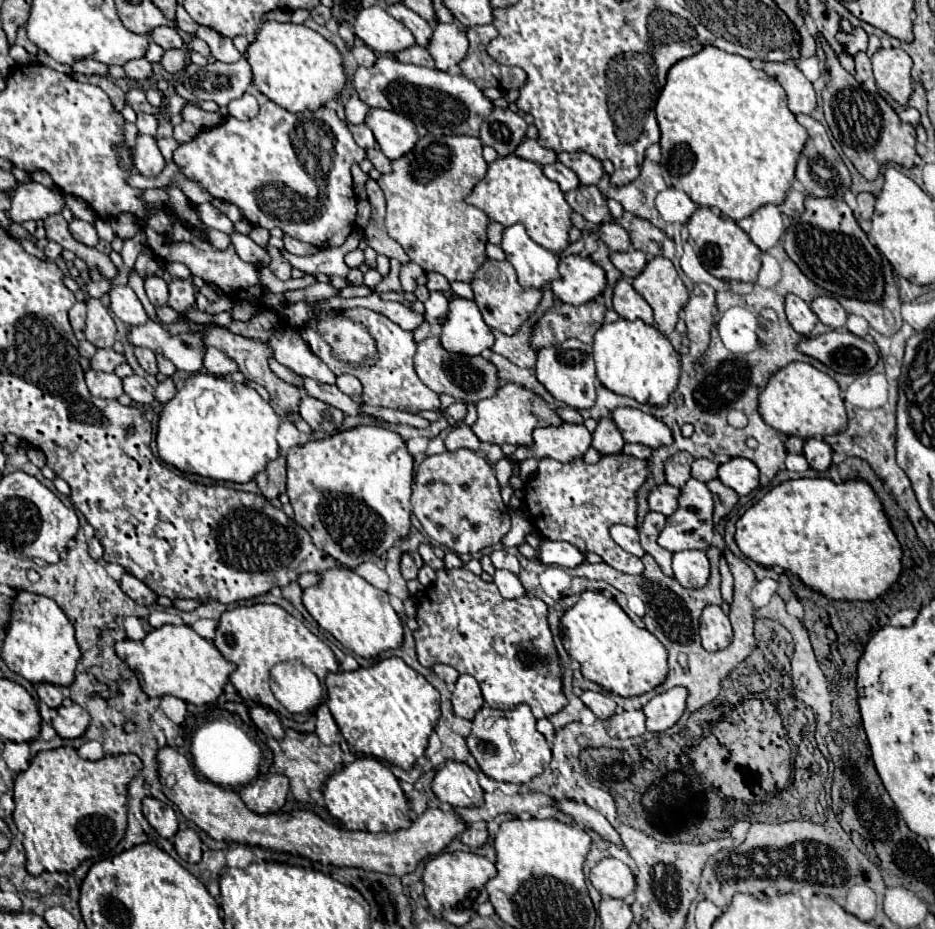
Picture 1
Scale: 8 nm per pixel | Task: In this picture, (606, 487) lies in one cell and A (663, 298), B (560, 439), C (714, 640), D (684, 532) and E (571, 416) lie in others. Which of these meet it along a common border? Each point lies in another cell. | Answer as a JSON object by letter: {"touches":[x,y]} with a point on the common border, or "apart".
{"A":"apart","B":{"touches":[558,460]},"C":"apart","D":"apart","E":"apart"}

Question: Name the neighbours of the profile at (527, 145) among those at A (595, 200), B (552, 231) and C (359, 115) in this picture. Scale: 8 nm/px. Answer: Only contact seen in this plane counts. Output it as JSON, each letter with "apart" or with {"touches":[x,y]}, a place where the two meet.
{"A":"apart","B":{"touches":[527,159]},"C":"apart"}

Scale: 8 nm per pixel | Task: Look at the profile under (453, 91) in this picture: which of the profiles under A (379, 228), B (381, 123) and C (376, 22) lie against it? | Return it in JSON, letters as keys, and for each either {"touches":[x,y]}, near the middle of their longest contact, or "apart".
{"A":"apart","B":{"touches":[395,112]},"C":{"touches":[386,54]}}

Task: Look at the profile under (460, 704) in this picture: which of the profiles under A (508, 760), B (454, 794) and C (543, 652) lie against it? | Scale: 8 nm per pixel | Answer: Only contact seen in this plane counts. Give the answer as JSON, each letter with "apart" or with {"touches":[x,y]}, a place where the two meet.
{"A":{"touches":[476,712]},"B":"apart","C":{"touches":[478,684]}}

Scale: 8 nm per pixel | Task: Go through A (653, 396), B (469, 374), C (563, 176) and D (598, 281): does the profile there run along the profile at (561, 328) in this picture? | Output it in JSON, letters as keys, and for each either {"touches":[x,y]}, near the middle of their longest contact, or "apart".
{"A":{"touches":[595,333]},"B":"apart","C":"apart","D":{"touches":[573,305]}}

